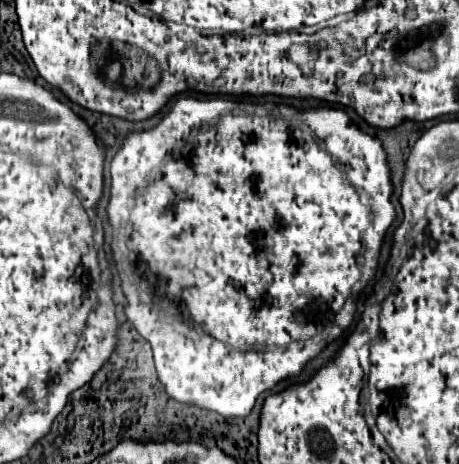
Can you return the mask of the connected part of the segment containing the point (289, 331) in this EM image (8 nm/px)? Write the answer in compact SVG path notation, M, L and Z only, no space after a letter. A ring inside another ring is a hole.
M182 95L174 101L170 111L160 119L158 125L154 125L152 129L142 129L126 135L124 143L120 145L118 153L114 153L115 156L110 163L110 202L106 212L113 228L112 257L116 261L116 269L122 281L122 293L128 299L128 305L124 307L124 315L132 323L132 327L136 327L136 331L152 345L156 373L166 389L166 395L174 401L192 405L196 409L212 411L222 417L250 415L250 411L256 405L256 399L264 391L274 389L280 381L298 377L310 361L314 361L329 343L343 334L342 329L330 329L336 325L332 315L336 315L346 307L356 307L355 301L350 297L352 293L356 293L356 297L360 296L368 281L373 279L378 269L378 257L386 231L396 221L396 207L392 203L394 185L382 141L378 137L370 137L356 123L352 123L352 119L344 109L332 109L332 107L296 109L292 105L278 105L276 121L268 115L258 115L254 111L256 111L254 105L246 107L246 103L234 99L224 99L224 97L200 99L192 95ZM364 239L366 239L366 263L362 265Z

